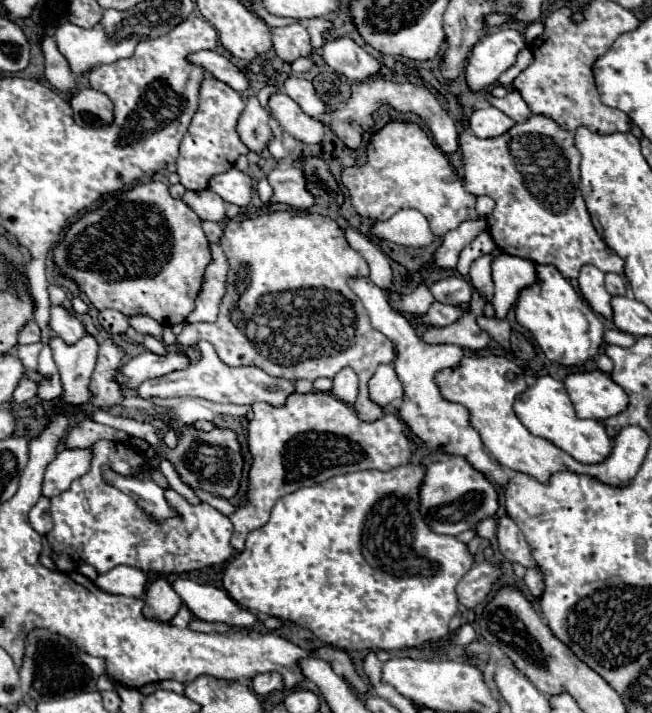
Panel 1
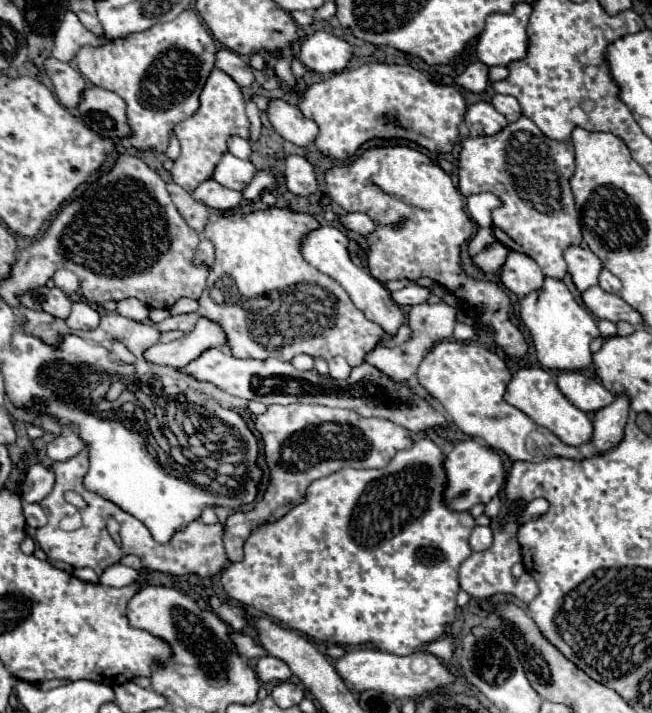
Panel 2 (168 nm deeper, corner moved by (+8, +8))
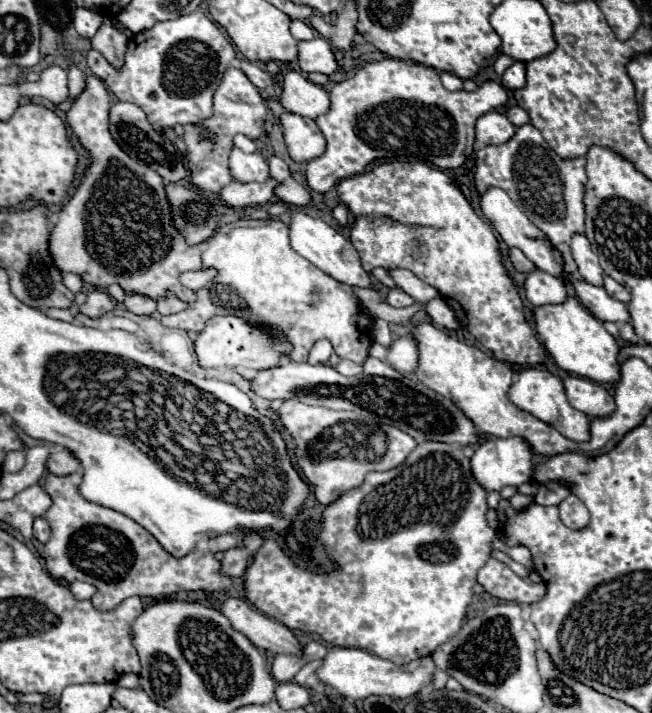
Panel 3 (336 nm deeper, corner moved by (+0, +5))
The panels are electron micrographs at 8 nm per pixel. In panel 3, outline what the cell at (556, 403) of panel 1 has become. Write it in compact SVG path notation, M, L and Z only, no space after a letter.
M528 368L522 370L518 380L510 386L508 390L510 400L524 412L530 412L532 416L536 416L538 420L550 424L552 428L556 428L562 436L574 440L574 442L588 442L588 428L590 428L590 420L584 412L576 410L570 406L566 394L564 394L564 386L562 380L554 374L550 374L548 370L538 370L538 368Z

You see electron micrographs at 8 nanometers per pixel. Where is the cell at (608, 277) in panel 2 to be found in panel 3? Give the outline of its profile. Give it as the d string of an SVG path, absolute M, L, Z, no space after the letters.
M604 276L604 288L606 288L606 292L608 292L612 298L616 298L616 300L620 300L620 302L624 302L624 304L630 302L630 292L628 292L622 284L618 284L614 278Z

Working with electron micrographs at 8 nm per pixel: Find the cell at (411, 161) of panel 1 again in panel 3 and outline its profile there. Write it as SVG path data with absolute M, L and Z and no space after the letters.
M384 162L376 164L364 176L356 174L340 180L336 192L340 202L346 204L354 214L350 240L356 246L362 258L362 268L366 272L376 266L386 270L408 268L442 294L442 298L456 312L462 328L470 332L484 348L488 348L494 358L520 366L542 364L546 360L546 350L532 334L532 328L524 318L524 304L512 278L502 266L498 240L494 238L492 226L474 212L462 190L440 168L428 166L424 162Z

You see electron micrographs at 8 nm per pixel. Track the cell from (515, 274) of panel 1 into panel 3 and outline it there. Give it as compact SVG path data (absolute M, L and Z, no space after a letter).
M534 268L532 272L526 274L526 298L534 306L544 306L544 304L560 304L566 300L568 290L562 280L556 276Z

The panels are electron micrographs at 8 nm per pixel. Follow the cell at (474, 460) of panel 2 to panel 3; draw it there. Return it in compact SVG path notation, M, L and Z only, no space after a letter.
M490 438L486 442L482 442L474 456L470 458L470 466L472 466L472 476L474 480L486 490L486 492L494 492L494 490L502 490L504 486L520 486L524 482L530 482L534 464L532 464L532 452L530 446L522 440L522 438Z

